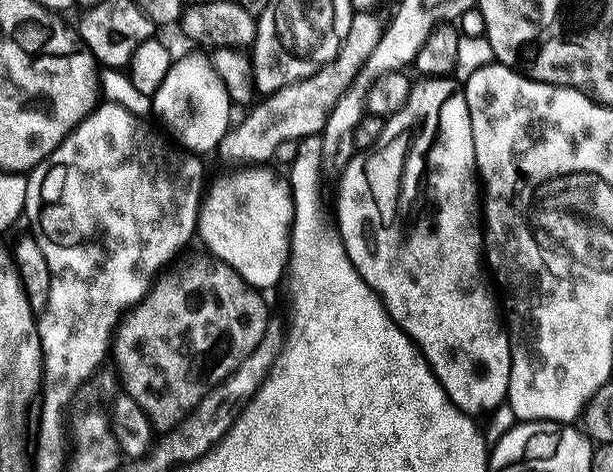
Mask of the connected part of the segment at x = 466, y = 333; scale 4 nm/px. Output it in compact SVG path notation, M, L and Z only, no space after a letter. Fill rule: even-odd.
M424 76L419 79L421 82L413 81L411 83L411 90L409 92L409 96L405 101L405 104L399 111L397 111L395 114L391 115L385 121L384 127L382 128L382 136L378 136L378 140L376 143L372 145L371 150L367 151L367 153L364 152L356 152L353 153L352 159L349 160L349 162L346 164L346 168L342 171L340 171L338 175L338 181L340 181L340 187L336 190L336 214L334 210L334 221L339 229L340 232L340 238L342 241L344 241L344 247L346 248L346 252L350 256L350 260L354 264L354 268L360 275L362 276L362 280L364 283L369 286L372 289L373 294L377 294L380 298L380 301L384 303L384 306L386 309L388 309L388 315L393 318L397 324L399 324L400 327L407 332L409 338L412 339L413 342L415 342L418 349L421 350L424 354L424 359L428 361L428 366L430 369L434 372L434 376L438 381L442 384L442 388L446 391L448 394L449 400L455 404L455 406L458 407L459 410L464 411L466 414L471 414L473 416L479 416L479 414L487 415L489 412L497 410L499 406L505 405L506 399L508 397L508 385L510 384L510 364L512 363L512 345L508 343L508 331L506 329L506 322L505 319L502 317L502 310L500 307L500 310L498 307L496 307L496 298L492 294L488 294L488 282L490 286L490 278L489 275L486 273L486 234L485 231L482 229L482 186L481 183L478 181L478 171L476 169L476 157L474 156L474 132L470 128L470 108L466 108L466 96L464 95L464 88L463 85L459 81L456 80L455 77L452 76ZM430 132L442 132L442 134L450 134L450 136L442 136L442 142L450 142L450 168L448 170L442 170L442 178L432 178L432 202L434 202L434 198L436 198L436 206L432 206L434 208L434 212L432 214L372 214L376 208L378 208L378 202L374 200L374 190L372 190L372 164L398 164L398 172L400 172L400 146L408 146L406 142L410 142L410 138L418 138L420 134L430 134Z

